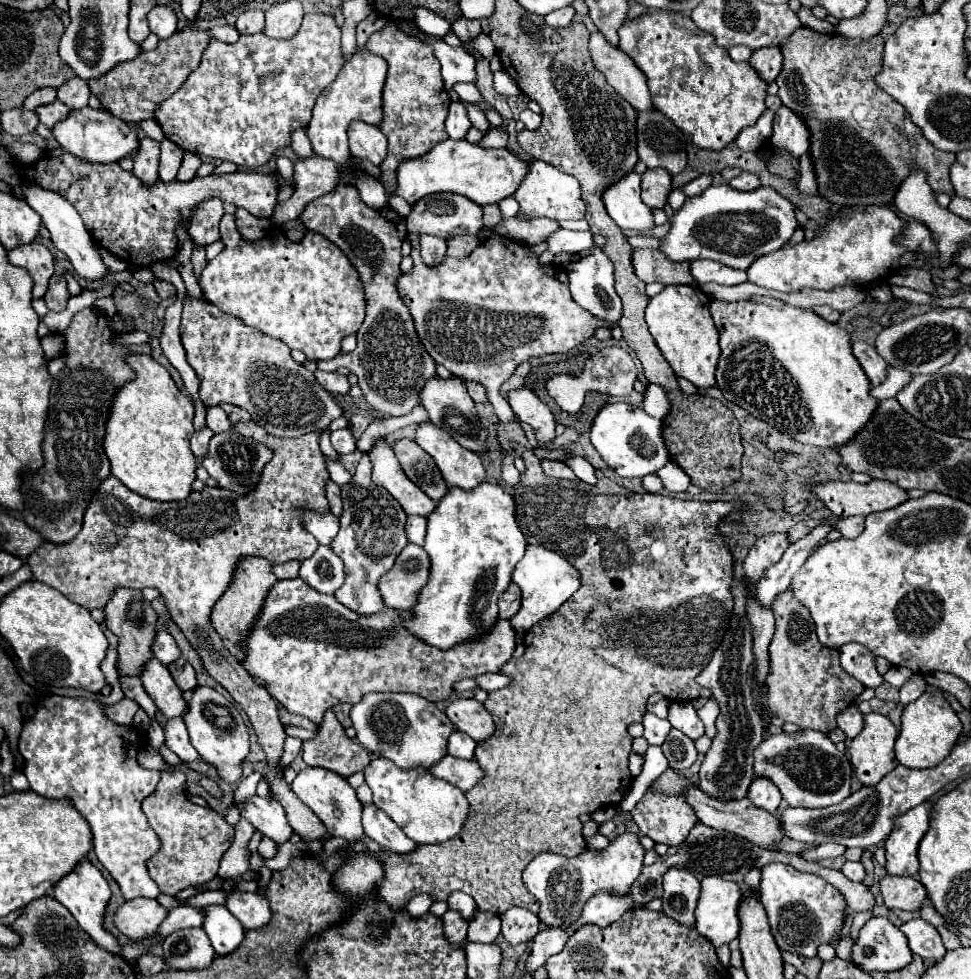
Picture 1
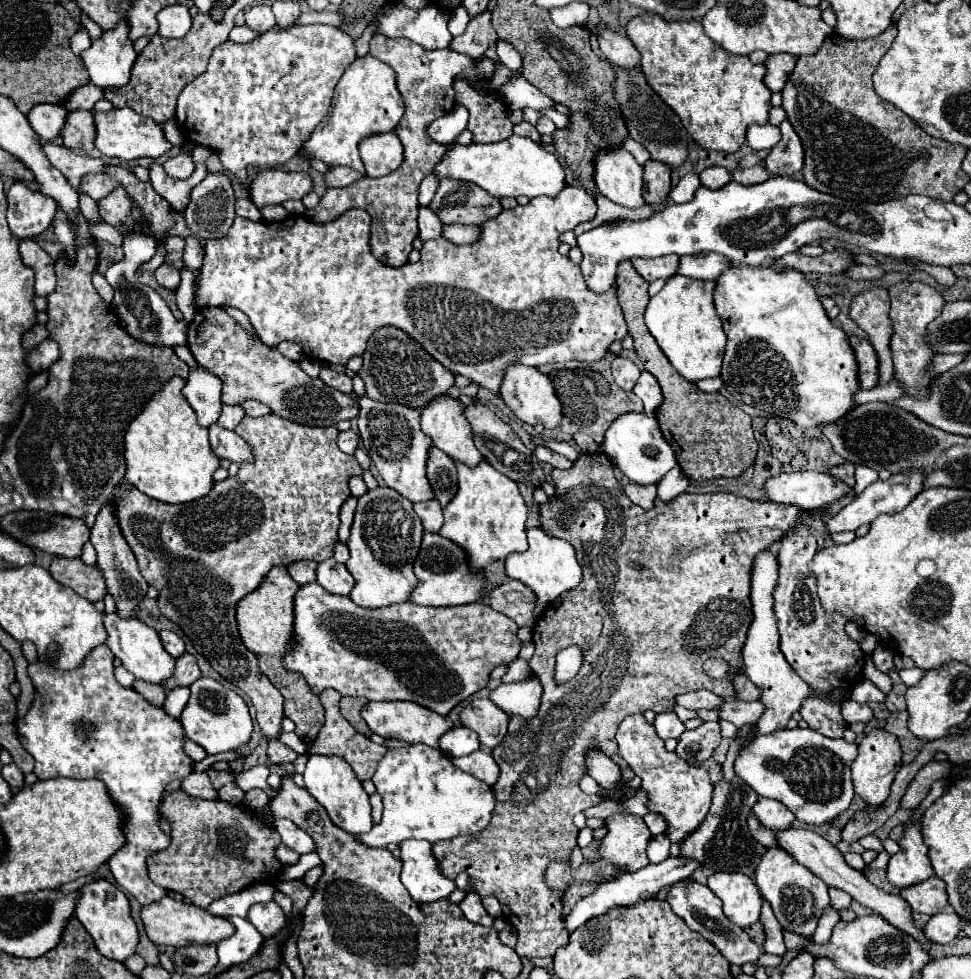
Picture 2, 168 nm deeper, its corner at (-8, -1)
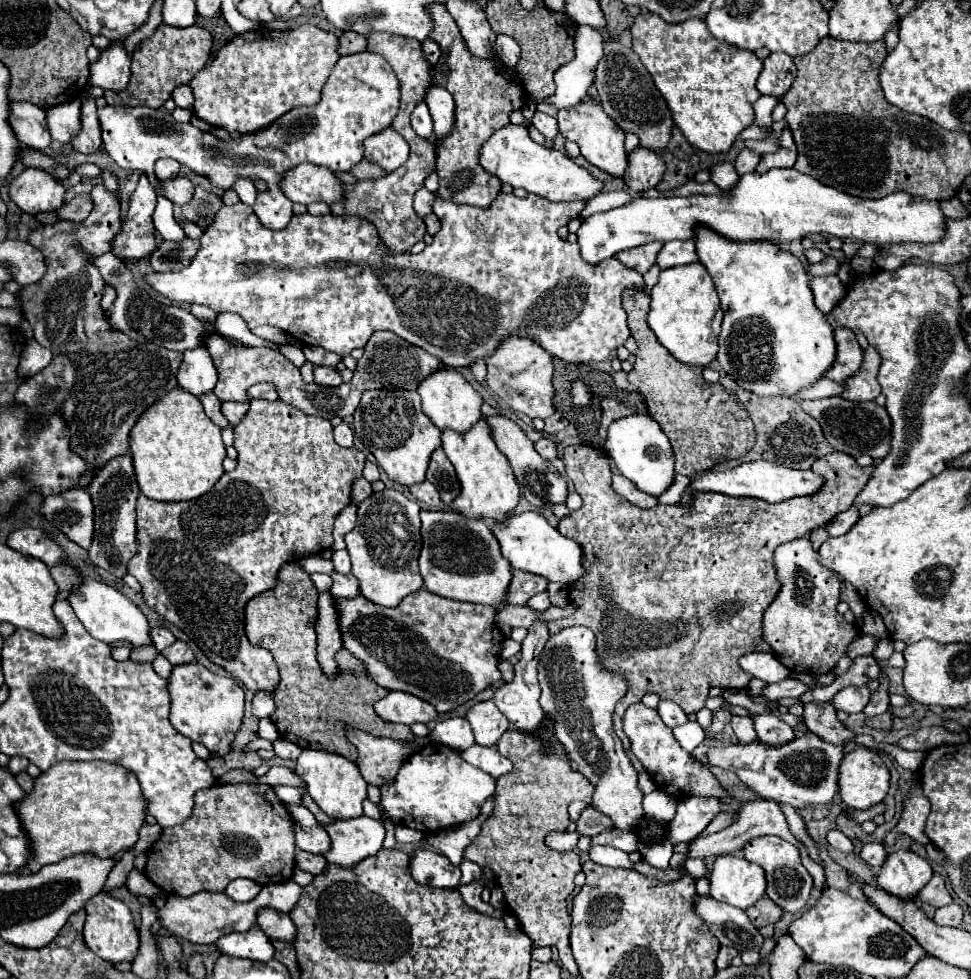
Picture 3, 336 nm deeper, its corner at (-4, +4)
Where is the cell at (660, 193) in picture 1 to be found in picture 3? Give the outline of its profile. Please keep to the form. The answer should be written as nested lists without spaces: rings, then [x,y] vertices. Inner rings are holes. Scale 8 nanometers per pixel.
[[[638,146],[628,154],[628,170],[624,172],[624,182],[634,192],[644,192],[654,188],[664,174],[664,160],[648,148]]]

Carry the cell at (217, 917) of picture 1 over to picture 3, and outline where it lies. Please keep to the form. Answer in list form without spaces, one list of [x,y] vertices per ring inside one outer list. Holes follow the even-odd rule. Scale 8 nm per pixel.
[[[252,926],[252,930],[244,934],[228,934],[228,938],[220,938],[216,946],[222,954],[234,958],[250,958],[256,962],[268,962],[274,958],[274,946],[258,926]]]

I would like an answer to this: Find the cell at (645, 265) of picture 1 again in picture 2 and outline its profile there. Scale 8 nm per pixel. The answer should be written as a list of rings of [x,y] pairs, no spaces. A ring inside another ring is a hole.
[[[668,255],[668,257],[660,257],[660,259],[644,259],[644,257],[632,259],[634,269],[648,283],[652,283],[654,279],[670,279],[670,277],[674,277],[678,273],[678,263],[680,263],[678,255]]]

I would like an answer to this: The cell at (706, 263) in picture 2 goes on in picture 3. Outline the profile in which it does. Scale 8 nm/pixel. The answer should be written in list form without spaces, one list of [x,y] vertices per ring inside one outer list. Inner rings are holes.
[[[670,240],[670,242],[664,242],[662,250],[658,252],[656,266],[664,270],[680,264],[692,264],[696,260],[698,256],[696,256],[694,240]]]

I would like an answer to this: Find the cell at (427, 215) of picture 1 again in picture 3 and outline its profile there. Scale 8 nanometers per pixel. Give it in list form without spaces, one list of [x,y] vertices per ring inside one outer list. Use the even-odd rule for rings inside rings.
[[[430,4],[426,8],[426,14],[432,18],[432,32],[428,38],[440,46],[442,54],[446,54],[448,64],[446,74],[442,72],[440,64],[436,64],[432,70],[432,80],[434,84],[444,86],[456,102],[454,128],[446,138],[436,142],[436,174],[440,178],[438,196],[458,204],[488,208],[492,200],[496,200],[502,182],[480,166],[480,148],[496,130],[510,124],[512,110],[524,108],[526,90],[518,80],[502,76],[494,60],[478,58],[468,50],[454,18],[448,14],[444,4]]]

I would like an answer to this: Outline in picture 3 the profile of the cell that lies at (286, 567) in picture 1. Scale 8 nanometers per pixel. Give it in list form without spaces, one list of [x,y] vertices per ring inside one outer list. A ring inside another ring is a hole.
[[[308,556],[308,558],[302,558],[300,564],[304,564],[304,568],[308,570],[308,574],[314,574],[314,572],[332,574],[332,572],[334,572],[332,560],[326,560],[326,558],[322,558],[322,556]]]

